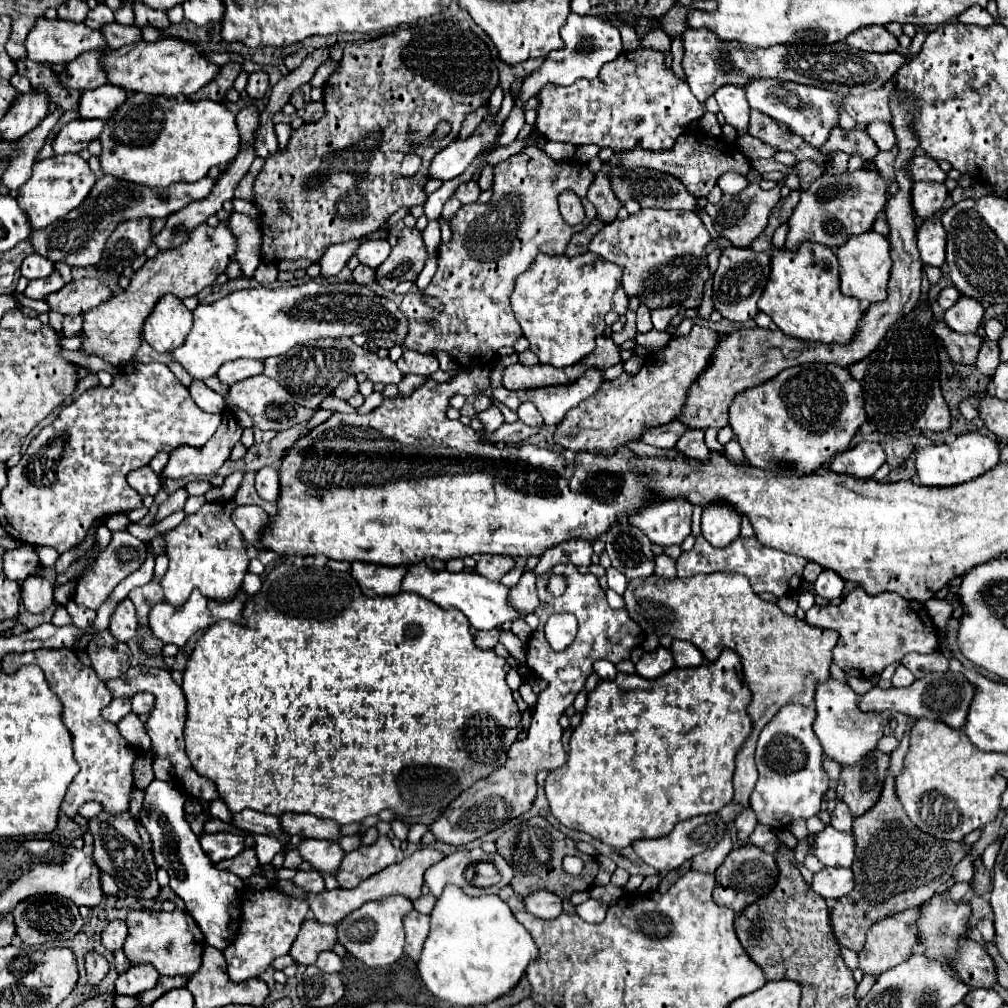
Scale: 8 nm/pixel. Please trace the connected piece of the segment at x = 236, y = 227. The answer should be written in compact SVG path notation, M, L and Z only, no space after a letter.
M234 212L228 218L228 226L238 238L236 260L240 262L244 276L252 276L254 270L258 268L258 264L262 262L262 256L260 256L260 244L262 244L260 234L262 234L262 230L258 228L256 222L252 222L248 216L238 214L238 212Z

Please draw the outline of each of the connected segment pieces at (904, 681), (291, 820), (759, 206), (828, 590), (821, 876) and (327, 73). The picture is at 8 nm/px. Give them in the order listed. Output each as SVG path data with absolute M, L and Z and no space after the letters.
M898 666L894 676L892 676L892 686L910 686L916 678L912 676L912 672L906 668L906 666Z
M286 812L280 816L280 822L290 836L300 834L304 838L318 838L318 840L338 840L338 836L340 836L338 824L334 824L330 820L322 820L312 814Z
M750 184L746 190L742 190L738 196L730 196L724 194L720 198L718 204L708 204L706 212L714 222L714 230L728 238L734 246L738 248L746 248L764 228L768 222L768 214L770 210L776 206L776 202L780 200L780 186L772 188L772 190L762 190L758 184Z
M822 570L822 574L814 582L816 594L826 600L838 598L842 594L842 588L844 588L844 580L834 570Z
M824 868L822 872L814 874L812 890L820 894L824 900L838 900L850 894L854 888L854 878L850 868Z
M336 60L324 62L324 64L316 70L316 74L314 74L314 78L310 80L310 84L312 84L312 86L324 86L324 84L328 82L328 78L334 74L336 68L338 68L338 62L336 62Z

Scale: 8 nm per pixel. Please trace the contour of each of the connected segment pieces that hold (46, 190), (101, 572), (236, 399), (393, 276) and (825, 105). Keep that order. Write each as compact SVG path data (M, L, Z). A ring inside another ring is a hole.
M64 154L64 156L52 156L40 162L34 162L32 166L32 176L30 180L18 188L18 206L26 212L30 228L32 230L42 230L54 220L66 216L70 210L74 210L90 192L94 186L96 176L88 168L88 162L80 158L78 154Z
M112 532L112 540L110 544L98 554L94 570L90 570L90 574L86 574L86 578L78 580L76 584L76 592L74 592L74 602L82 604L86 608L98 610L100 604L110 596L110 592L124 580L128 578L132 572L136 572L146 560L146 544L140 542L138 538L134 538L130 532Z
M260 374L260 376L252 376L248 380L242 380L242 382L236 382L232 388L230 388L230 394L228 394L228 400L226 400L226 406L230 410L234 408L242 408L250 414L252 422L254 422L254 428L260 428L260 430L286 430L306 418L312 416L312 410L304 408L304 406L298 406L292 398L292 394L282 388L278 382L274 382L272 378Z
M404 228L398 234L398 244L390 256L376 268L376 282L386 290L394 292L400 282L416 280L426 264L426 250L422 234L416 228Z
M750 78L744 90L746 90L746 100L750 108L768 114L776 122L784 122L790 128L790 132L802 136L814 148L822 146L830 130L838 124L836 108L840 104L836 102L830 90L818 90L814 86L802 86L802 84L788 82L788 80L782 82L778 78Z

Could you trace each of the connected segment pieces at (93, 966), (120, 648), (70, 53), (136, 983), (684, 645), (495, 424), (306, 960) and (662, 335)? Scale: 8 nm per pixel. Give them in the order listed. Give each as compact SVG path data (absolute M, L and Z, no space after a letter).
M94 950L86 954L84 966L86 966L86 978L88 978L88 982L94 984L94 986L98 986L98 984L104 980L104 976L108 974L108 970L110 970L108 960L106 960L102 954L94 952Z
M108 630L98 632L86 648L92 668L102 682L122 678L130 668L130 648L118 642Z
M40 16L40 18L36 18L24 46L26 46L26 54L30 60L44 62L44 64L58 64L58 62L70 62L70 60L78 58L82 52L104 48L106 40L102 38L100 30L90 30L86 24L66 22L62 18L48 20L46 16Z
M138 964L138 966L130 966L124 974L118 976L116 980L116 992L118 994L128 994L128 996L136 996L144 990L150 990L156 986L158 980L158 970L150 964Z
M674 640L672 646L670 646L672 654L674 654L674 660L676 660L676 666L680 668L690 668L690 666L698 666L704 662L704 656L700 654L700 650L690 644L690 642L684 642L684 640Z
M490 406L488 410L484 410L484 412L476 414L476 418L482 422L484 430L488 430L488 432L494 432L494 430L498 430L498 428L502 426L502 422L504 422L504 418L502 418L502 412L500 412L496 406Z
M304 920L290 948L290 956L300 964L314 964L318 954L330 950L336 942L336 928L316 920Z
M650 330L646 334L638 334L636 336L636 344L644 346L648 352L656 352L660 348L664 348L670 340L670 334L668 332L658 332L658 330Z

